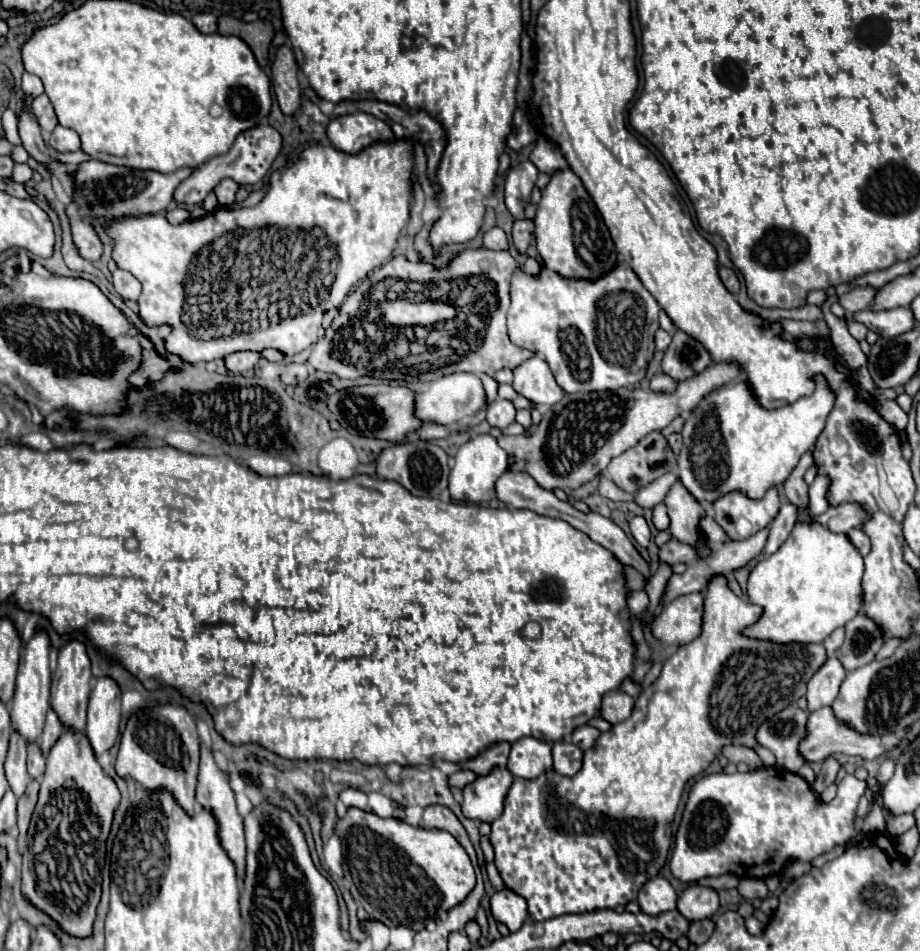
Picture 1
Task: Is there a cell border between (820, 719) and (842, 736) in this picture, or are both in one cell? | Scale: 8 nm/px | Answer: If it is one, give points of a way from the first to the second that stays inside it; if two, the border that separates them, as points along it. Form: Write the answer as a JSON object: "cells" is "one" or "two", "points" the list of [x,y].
{"cells":"one","points":[[831,730]]}

